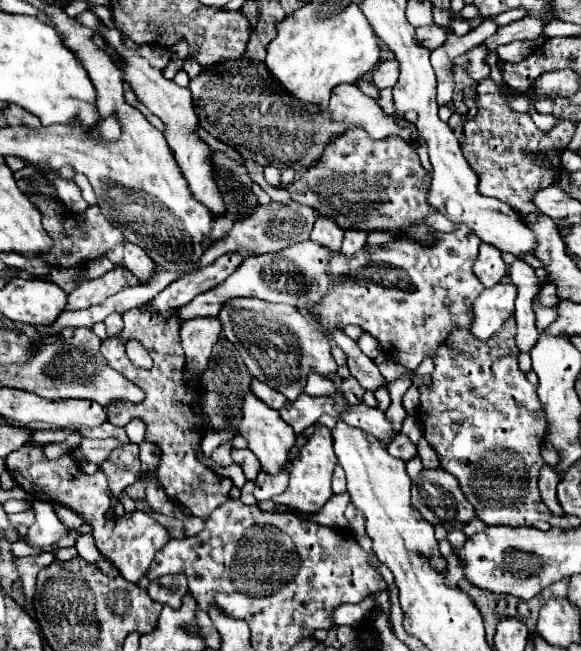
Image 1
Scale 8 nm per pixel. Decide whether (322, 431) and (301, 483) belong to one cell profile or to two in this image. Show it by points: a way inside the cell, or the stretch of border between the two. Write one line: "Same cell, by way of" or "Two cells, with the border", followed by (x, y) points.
Same cell, by way of (321, 440), (322, 474)

